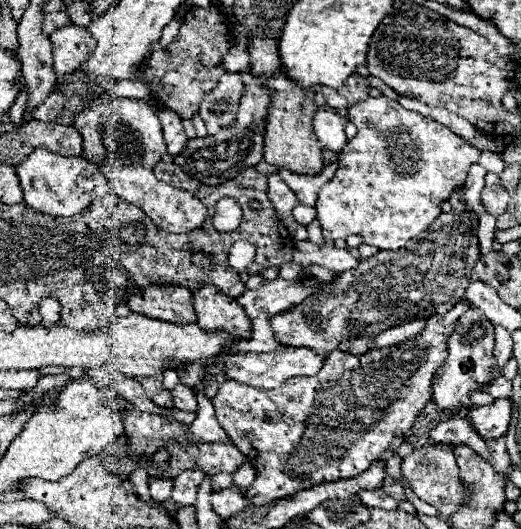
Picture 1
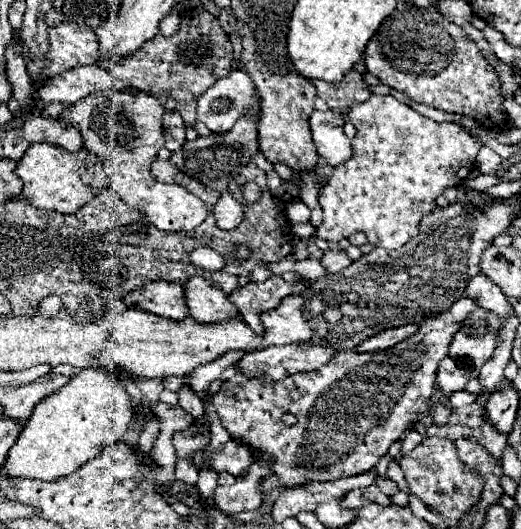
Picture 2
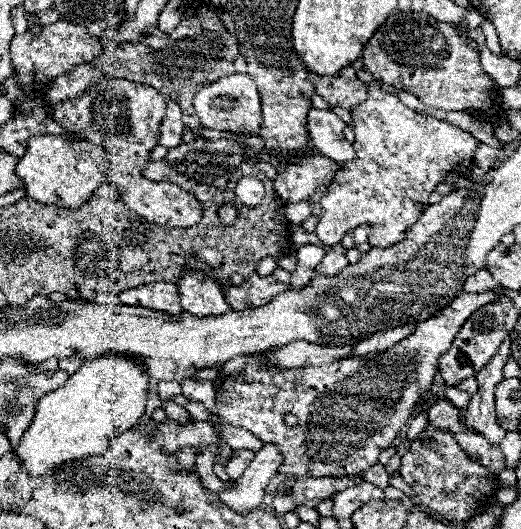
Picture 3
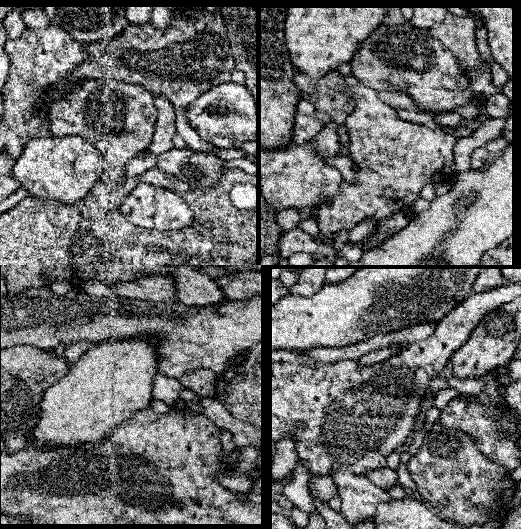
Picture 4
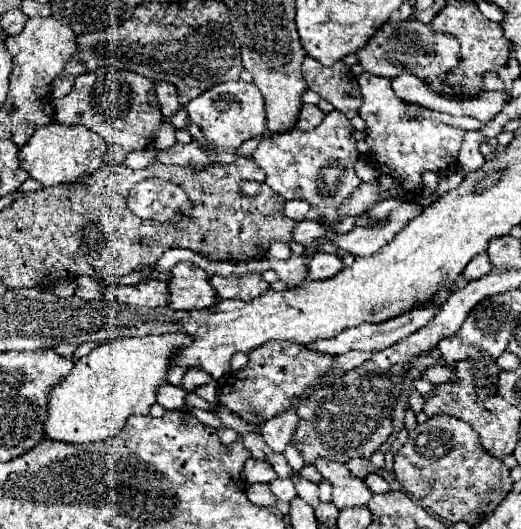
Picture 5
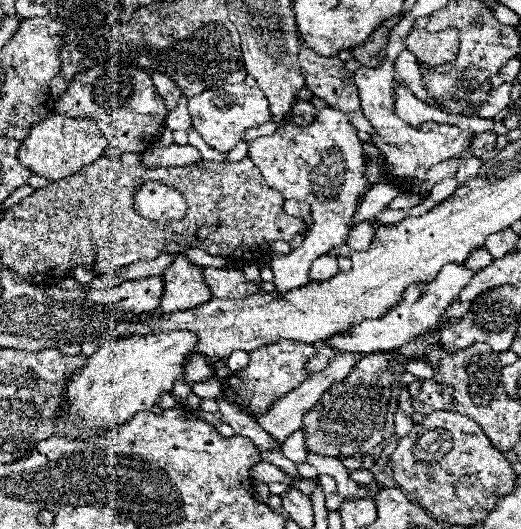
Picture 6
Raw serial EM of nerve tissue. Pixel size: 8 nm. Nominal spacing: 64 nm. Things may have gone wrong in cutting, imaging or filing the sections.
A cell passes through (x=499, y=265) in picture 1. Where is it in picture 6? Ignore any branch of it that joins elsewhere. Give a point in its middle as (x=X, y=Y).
(x=504, y=244)

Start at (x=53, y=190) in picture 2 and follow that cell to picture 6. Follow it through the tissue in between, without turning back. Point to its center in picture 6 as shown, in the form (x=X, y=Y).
(x=58, y=148)

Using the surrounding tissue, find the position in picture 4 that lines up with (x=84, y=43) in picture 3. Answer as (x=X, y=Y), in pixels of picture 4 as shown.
(x=79, y=50)

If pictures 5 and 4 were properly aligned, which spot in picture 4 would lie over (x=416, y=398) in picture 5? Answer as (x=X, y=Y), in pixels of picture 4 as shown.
(x=427, y=402)

